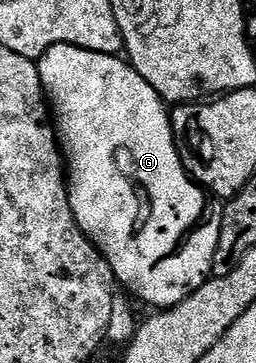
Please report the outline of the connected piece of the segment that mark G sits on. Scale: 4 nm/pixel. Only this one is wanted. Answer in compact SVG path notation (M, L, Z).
M57 45L48 50L43 57L37 58L36 64L42 80L42 92L46 94L48 108L52 114L52 124L64 158L72 215L80 231L101 251L102 258L109 263L111 271L114 272L115 282L121 288L123 285L127 289L125 290L127 294L135 293L144 304L154 305L150 307L155 310L170 309L176 303L188 299L192 291L204 287L204 283L212 276L212 259L216 255L216 243L220 243L223 206L182 166L182 160L176 151L174 132L170 126L170 115L162 98L129 63L113 53L97 53L75 45Z

